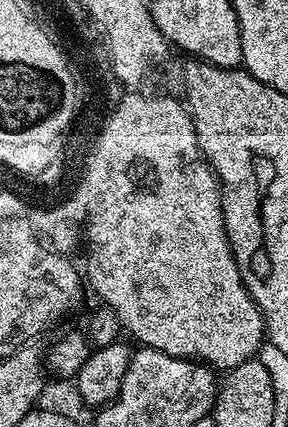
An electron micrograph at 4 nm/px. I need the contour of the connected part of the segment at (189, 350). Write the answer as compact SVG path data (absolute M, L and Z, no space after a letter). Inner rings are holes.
M128 91L123 94L115 102L114 108L107 114L106 120L103 122L102 128L99 130L95 137L95 145L91 153L87 154L86 162L88 161L88 170L84 173L84 186L82 186L82 192L85 195L84 207L87 213L86 220L86 245L88 241L88 273L86 269L86 281L92 284L92 289L101 298L99 299L103 304L109 305L114 311L114 315L118 315L120 320L120 328L125 334L128 333L132 337L137 337L140 340L139 344L141 346L147 347L149 349L157 349L162 351L166 355L174 355L175 357L186 357L190 361L201 362L213 370L216 371L227 371L238 367L238 363L243 361L253 360L257 356L256 353L260 349L260 340L263 342L265 340L266 334L264 331L264 320L260 314L260 309L254 303L254 299L246 291L246 287L242 283L242 275L238 271L238 263L234 259L232 254L232 248L228 242L228 232L224 226L224 216L222 215L222 203L220 198L222 196L222 190L220 188L220 182L216 179L216 174L213 173L212 168L208 166L207 161L205 161L202 151L198 147L198 139L196 138L196 132L194 131L194 125L192 123L192 117L189 116L187 108L179 100L176 101L172 97L147 97L144 91Z

